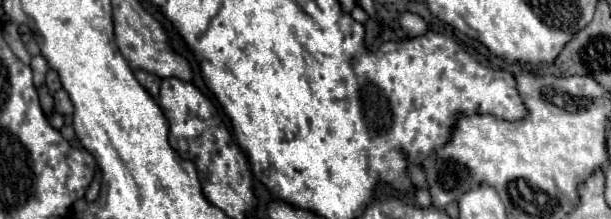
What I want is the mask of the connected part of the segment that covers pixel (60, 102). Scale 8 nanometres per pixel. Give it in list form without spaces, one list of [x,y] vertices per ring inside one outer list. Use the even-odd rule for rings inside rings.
[[[63,90],[55,92],[53,100],[55,100],[55,112],[59,112],[59,114],[63,114],[63,116],[73,114],[73,104],[71,104],[71,100],[69,100],[67,92],[63,92]]]

